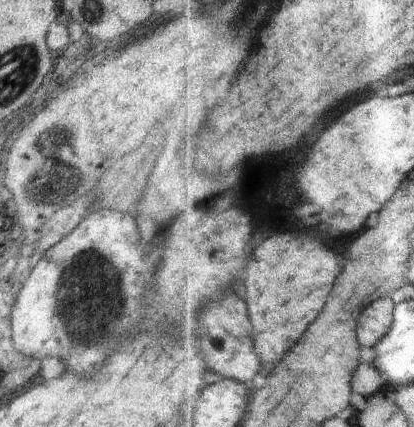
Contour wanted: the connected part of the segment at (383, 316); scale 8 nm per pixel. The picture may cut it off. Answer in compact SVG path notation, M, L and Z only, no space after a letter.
M379 299L370 303L359 318L358 339L365 347L377 347L393 325L395 303L393 299Z

